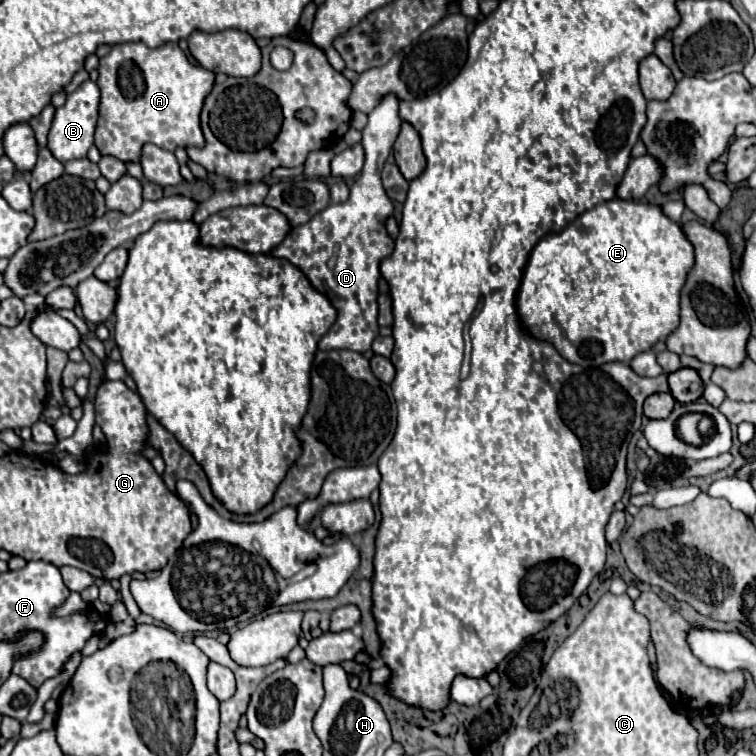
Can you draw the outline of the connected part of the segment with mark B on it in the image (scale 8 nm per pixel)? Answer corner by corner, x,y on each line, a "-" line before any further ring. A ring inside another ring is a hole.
84,81
74,93
68,95
66,103
56,109
52,129
48,135
48,149
52,155
66,163
70,159
82,159
86,157
90,145
94,143
94,127
98,119
98,101
100,101
100,91
94,81

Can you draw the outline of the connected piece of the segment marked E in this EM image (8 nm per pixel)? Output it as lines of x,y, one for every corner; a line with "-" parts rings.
616,197
612,201
604,201
600,205
594,205
588,211
584,211
564,231
548,235
548,237
542,237
538,241
538,245
530,253
528,265
526,265
524,275
522,275
522,283
520,283
520,291
518,291
518,299
516,299
518,315
520,315
522,325
534,337
552,343
556,347
556,351
568,363
582,365
582,367
600,367
600,365
610,363
610,361
630,363
638,353
652,349
654,343
658,343
660,339
666,339
668,333
672,333
672,329
676,329
676,325
680,325
680,291
684,287
684,281
686,281
692,265
694,265
692,243
688,241
688,237
682,231
682,227
662,213
660,205
650,205
650,203
640,203
640,201
626,201
626,199
618,199

